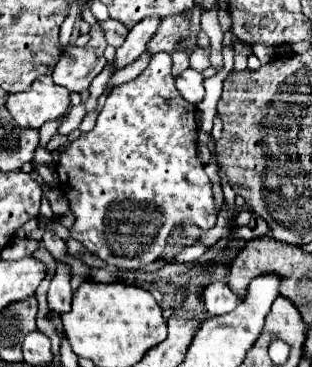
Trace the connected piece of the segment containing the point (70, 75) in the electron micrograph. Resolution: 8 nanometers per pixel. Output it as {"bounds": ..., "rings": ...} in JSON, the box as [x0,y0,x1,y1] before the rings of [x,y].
{"bounds":[52,21,106,93],"rings":[[[98,21],[90,29],[90,43],[86,47],[68,47],[66,53],[62,53],[52,73],[54,83],[76,93],[82,93],[84,89],[88,89],[92,79],[106,65],[104,49],[106,49],[106,37]]]}

